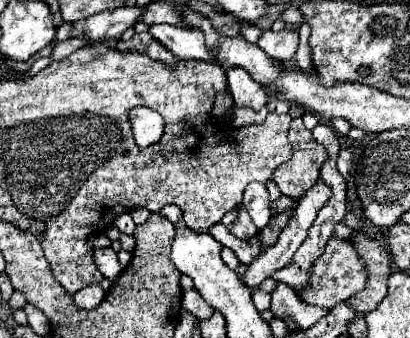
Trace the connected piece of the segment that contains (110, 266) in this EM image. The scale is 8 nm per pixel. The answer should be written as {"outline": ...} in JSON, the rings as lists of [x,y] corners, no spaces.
{"outline":[[[98,248],[94,250],[94,264],[104,274],[106,280],[116,280],[122,272],[122,266],[116,258],[116,252],[112,248]]]}

